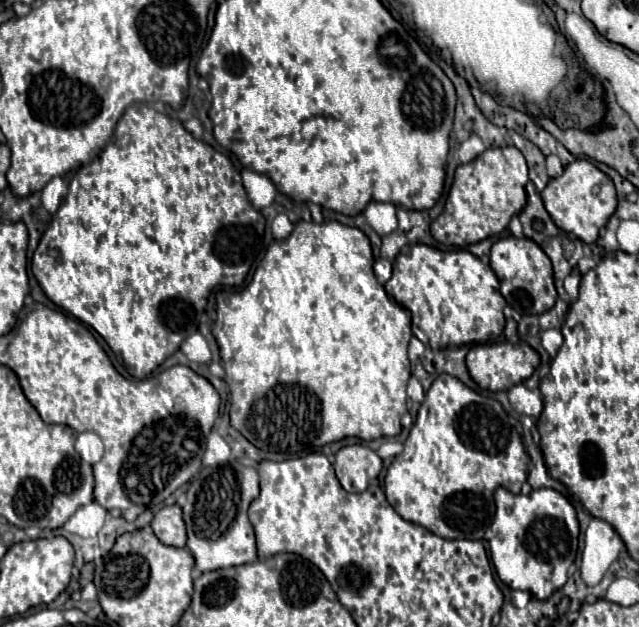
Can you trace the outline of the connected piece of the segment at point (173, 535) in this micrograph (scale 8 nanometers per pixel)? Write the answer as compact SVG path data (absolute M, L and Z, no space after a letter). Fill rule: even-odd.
M165 505L159 509L151 521L151 529L161 543L171 547L185 547L187 533L179 505Z

